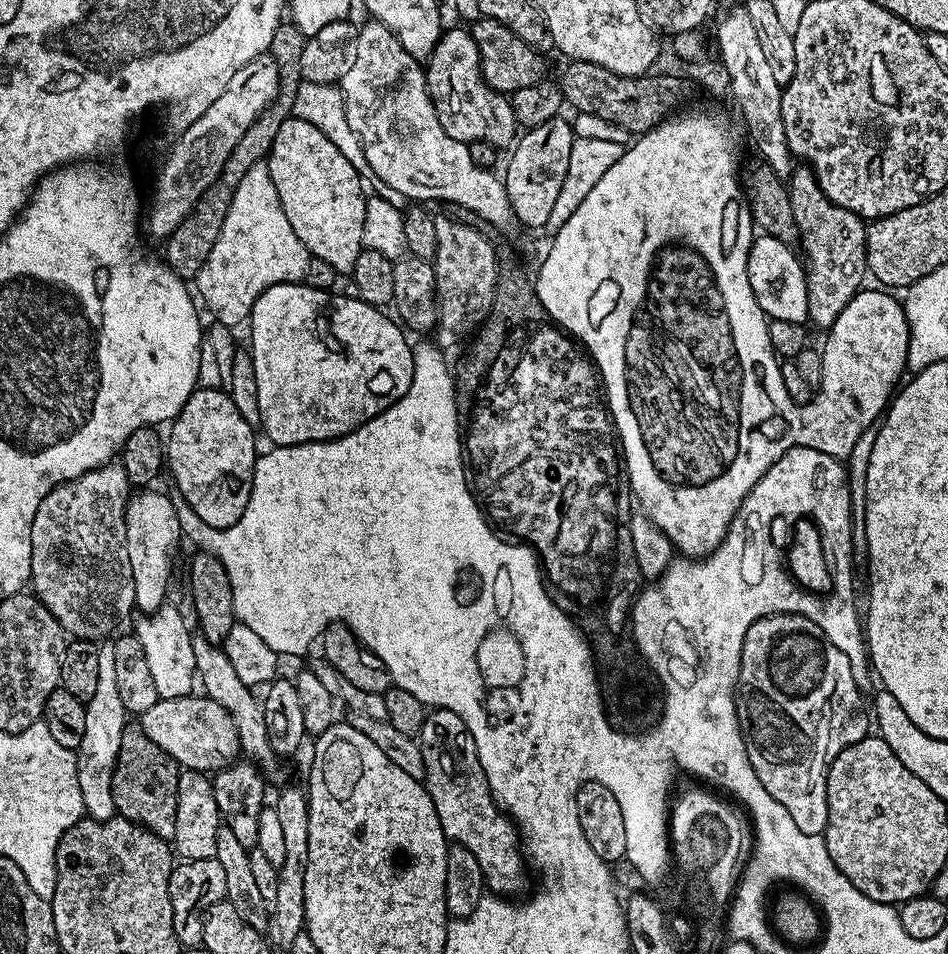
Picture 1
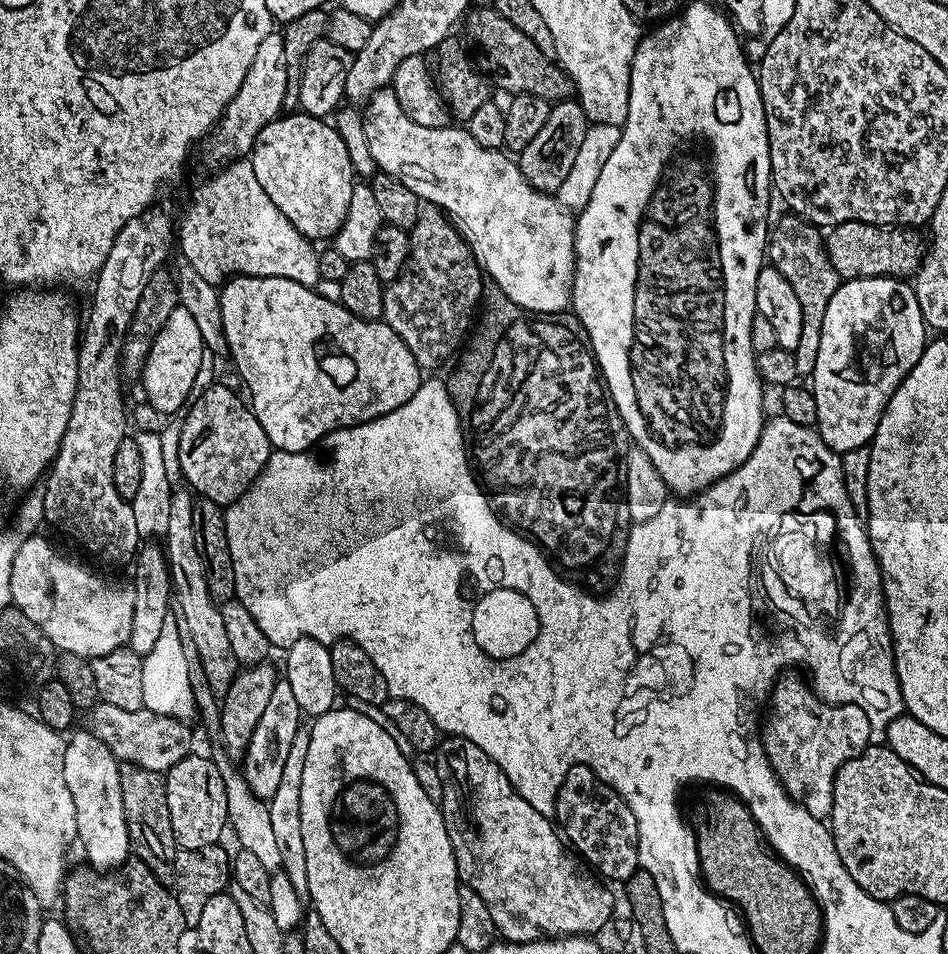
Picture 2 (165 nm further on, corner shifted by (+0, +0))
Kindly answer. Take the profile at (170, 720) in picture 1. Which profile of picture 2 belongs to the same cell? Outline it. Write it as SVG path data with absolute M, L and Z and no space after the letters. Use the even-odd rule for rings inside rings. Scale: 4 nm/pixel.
M103 702L97 703L91 709L90 715L92 715L91 731L95 732L96 737L116 755L117 761L137 764L146 770L164 774L169 768L173 768L179 760L183 760L185 756L189 755L188 743L191 742L192 736L188 733L189 725L185 721L175 720L174 717L167 717L166 714L152 713L146 707L138 710L122 710L118 706L110 706Z

